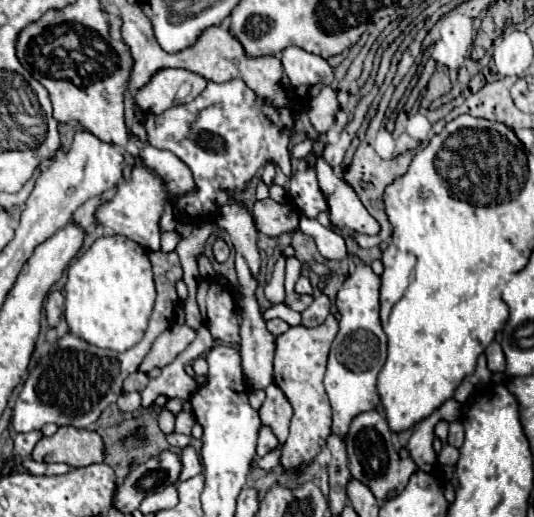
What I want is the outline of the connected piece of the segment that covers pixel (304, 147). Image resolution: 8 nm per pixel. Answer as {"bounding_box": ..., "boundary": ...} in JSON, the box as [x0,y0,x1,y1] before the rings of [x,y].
{"bounding_box":[291,135,313,158],"boundary":[[[307,135],[306,139],[302,143],[294,146],[291,151],[291,154],[296,158],[305,158],[306,156],[313,153],[312,144],[312,139]]]}

